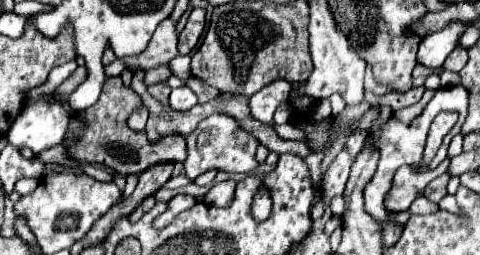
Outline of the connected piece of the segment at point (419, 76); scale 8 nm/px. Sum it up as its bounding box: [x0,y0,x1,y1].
[413,64,443,86]

